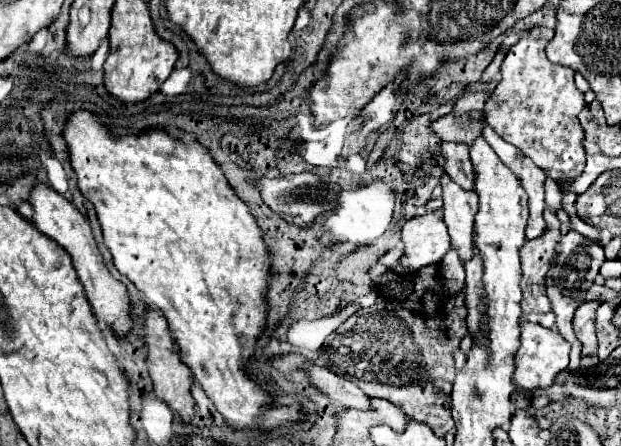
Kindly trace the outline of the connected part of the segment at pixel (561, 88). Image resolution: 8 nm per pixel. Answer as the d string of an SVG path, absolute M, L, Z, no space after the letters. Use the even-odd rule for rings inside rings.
M533 27L529 31L527 37L523 37L519 43L515 43L503 65L501 65L501 81L499 85L495 87L493 95L487 99L485 103L485 121L487 125L501 137L505 139L507 143L519 147L527 157L533 159L533 163L537 167L541 167L547 177L551 177L557 185L559 185L559 191L563 193L563 201L561 201L561 209L569 215L571 219L571 227L583 235L585 239L589 241L597 241L603 245L603 231L599 231L597 227L593 225L587 225L585 221L581 221L575 213L575 199L577 199L577 193L563 187L563 183L567 181L573 181L575 177L579 177L585 169L585 149L583 149L583 131L581 131L581 125L579 125L579 111L585 107L585 101L583 101L583 93L577 91L575 83L573 83L573 75L575 71L573 69L567 69L563 65L553 65L547 55L545 55L545 45L553 39L553 29L547 29L547 27Z

